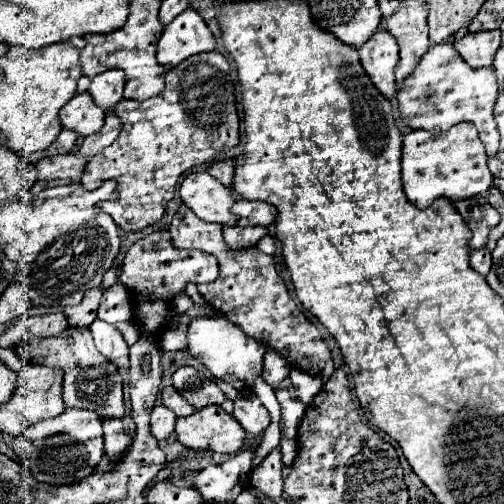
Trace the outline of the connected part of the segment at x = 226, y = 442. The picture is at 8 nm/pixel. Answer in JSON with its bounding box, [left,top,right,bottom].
[174,406,246,454]

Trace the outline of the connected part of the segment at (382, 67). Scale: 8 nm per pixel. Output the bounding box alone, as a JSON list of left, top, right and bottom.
[358,30,398,100]

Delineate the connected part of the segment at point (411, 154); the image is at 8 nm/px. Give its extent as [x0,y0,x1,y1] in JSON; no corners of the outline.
[402,124,492,208]

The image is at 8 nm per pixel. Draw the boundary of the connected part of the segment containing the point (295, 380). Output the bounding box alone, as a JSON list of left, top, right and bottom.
[289,367,322,404]

